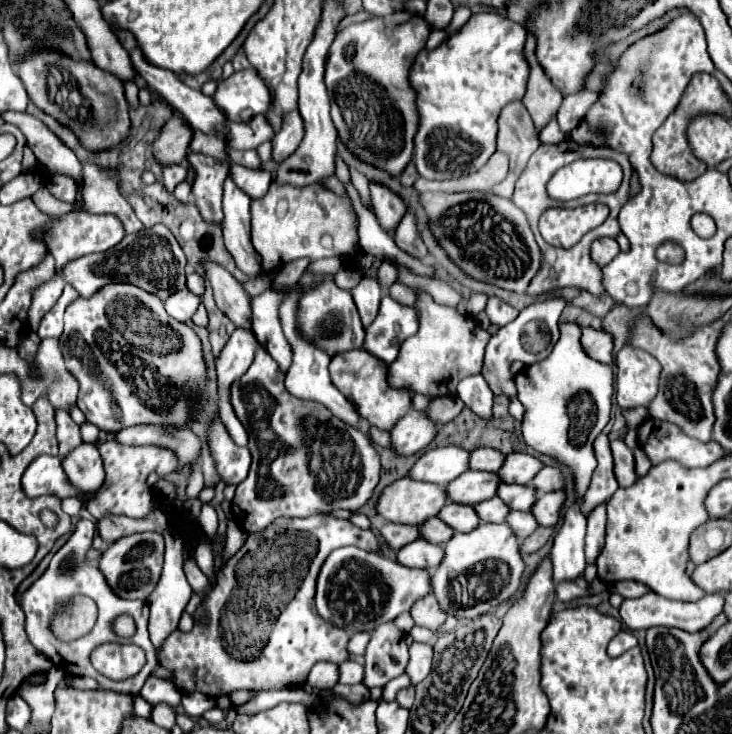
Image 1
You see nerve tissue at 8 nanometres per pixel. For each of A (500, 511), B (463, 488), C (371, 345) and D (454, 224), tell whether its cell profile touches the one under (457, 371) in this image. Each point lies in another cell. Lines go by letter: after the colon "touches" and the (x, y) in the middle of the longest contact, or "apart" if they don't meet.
A: apart
B: apart
C: touches (408, 336)
D: apart

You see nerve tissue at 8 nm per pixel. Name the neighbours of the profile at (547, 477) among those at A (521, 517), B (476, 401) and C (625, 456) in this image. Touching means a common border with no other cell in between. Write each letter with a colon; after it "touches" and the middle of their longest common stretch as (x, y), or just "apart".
A: apart
B: apart
C: apart

